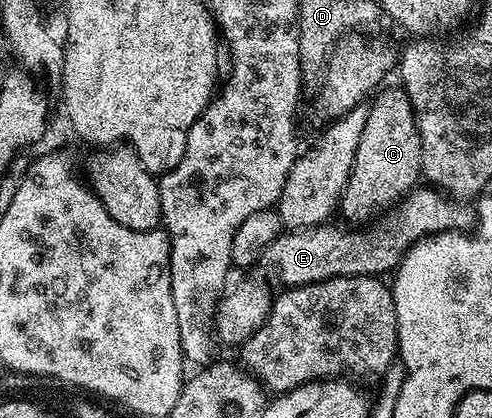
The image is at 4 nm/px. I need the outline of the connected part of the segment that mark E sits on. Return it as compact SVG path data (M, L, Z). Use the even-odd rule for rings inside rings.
M435 187L423 188L412 189L371 227L339 229L338 226L332 225L333 223L325 223L309 229L281 232L280 237L274 239L270 247L266 247L262 265L265 265L284 287L309 285L335 277L384 275L387 269L388 272L395 270L400 258L415 241L430 237L433 233L468 231L473 228L474 213L473 210L472 213L468 210L467 204L453 203Z

